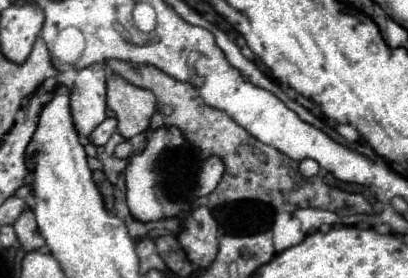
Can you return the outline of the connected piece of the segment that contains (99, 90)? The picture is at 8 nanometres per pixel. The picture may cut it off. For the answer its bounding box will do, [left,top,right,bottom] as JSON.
[70,67,106,137]

